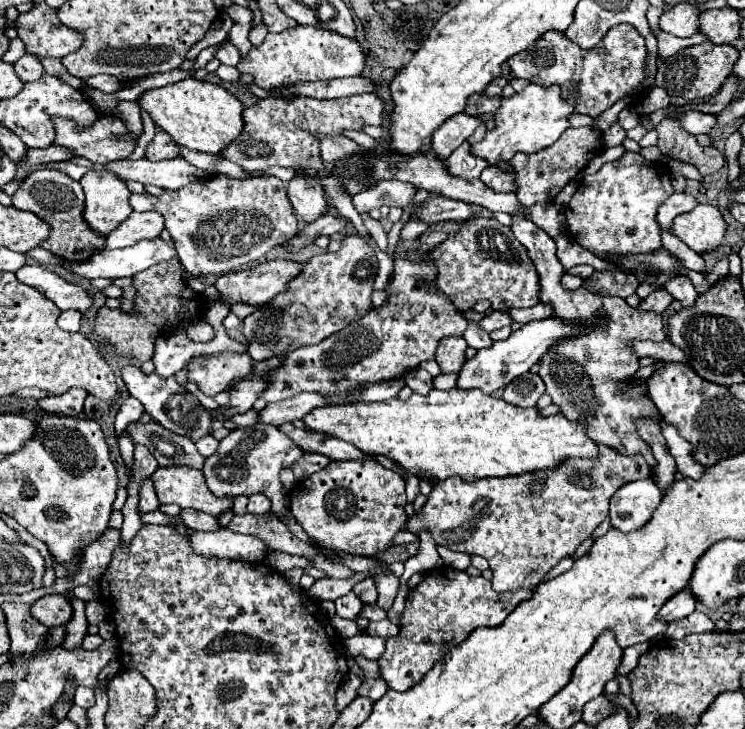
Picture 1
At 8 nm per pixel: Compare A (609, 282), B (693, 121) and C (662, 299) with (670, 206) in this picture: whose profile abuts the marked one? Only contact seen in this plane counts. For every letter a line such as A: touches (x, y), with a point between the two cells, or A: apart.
A: apart
B: apart
C: apart

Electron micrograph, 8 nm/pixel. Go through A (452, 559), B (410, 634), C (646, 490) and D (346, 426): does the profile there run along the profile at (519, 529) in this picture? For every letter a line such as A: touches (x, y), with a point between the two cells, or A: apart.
A: touches (453, 550)
B: touches (508, 590)
C: touches (620, 487)
D: touches (522, 471)

